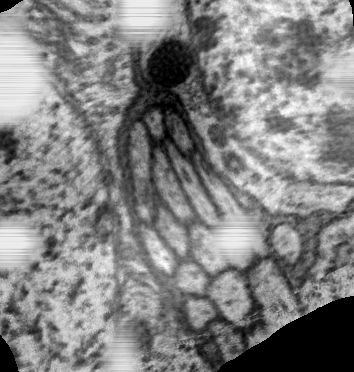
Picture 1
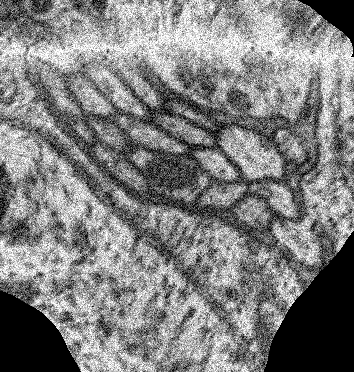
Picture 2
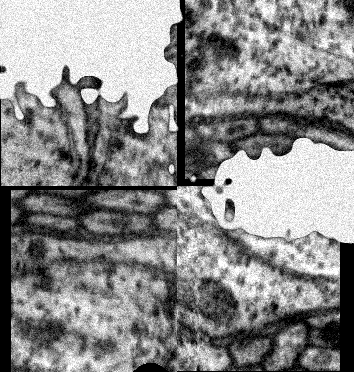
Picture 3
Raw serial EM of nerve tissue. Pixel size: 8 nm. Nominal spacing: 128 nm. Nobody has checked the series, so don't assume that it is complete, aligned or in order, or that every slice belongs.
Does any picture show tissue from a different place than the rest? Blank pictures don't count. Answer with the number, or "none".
none

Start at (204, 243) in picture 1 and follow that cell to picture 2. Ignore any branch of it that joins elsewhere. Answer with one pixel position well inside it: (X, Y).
(140, 131)

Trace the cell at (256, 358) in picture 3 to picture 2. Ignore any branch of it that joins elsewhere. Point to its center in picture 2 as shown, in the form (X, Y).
(251, 211)

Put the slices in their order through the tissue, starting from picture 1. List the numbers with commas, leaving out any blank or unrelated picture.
1, 2, 3

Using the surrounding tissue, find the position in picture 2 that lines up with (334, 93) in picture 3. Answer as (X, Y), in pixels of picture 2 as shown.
(2, 115)

